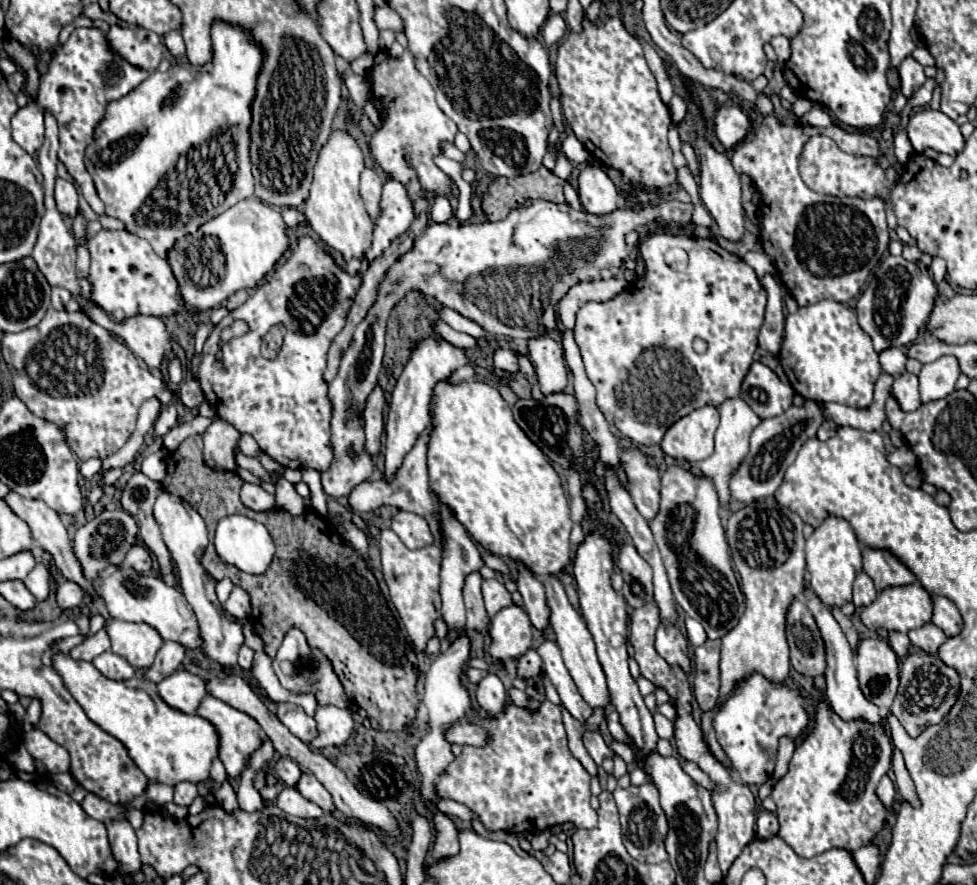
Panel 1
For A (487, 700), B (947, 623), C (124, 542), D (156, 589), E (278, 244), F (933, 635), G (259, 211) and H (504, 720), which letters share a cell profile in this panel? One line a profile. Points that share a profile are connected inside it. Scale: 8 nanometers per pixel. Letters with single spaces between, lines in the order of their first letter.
A
B
C
D
E G
F
H

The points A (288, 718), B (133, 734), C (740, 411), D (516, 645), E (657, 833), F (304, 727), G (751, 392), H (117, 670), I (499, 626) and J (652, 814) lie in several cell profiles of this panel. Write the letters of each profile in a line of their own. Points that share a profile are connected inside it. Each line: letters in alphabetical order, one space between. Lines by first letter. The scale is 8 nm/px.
A F
B
C
D I
E J
G
H

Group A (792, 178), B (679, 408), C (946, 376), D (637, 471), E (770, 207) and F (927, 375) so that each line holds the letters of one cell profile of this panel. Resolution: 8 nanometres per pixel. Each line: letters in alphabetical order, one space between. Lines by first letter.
A E
B
C F
D

